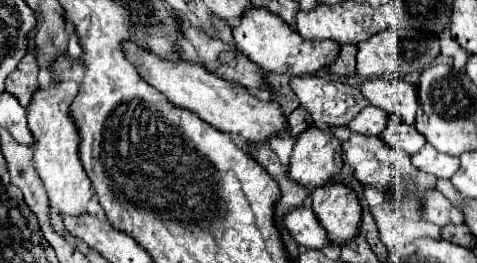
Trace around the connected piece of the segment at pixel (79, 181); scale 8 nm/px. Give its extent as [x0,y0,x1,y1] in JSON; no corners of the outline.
[28,82,92,216]

